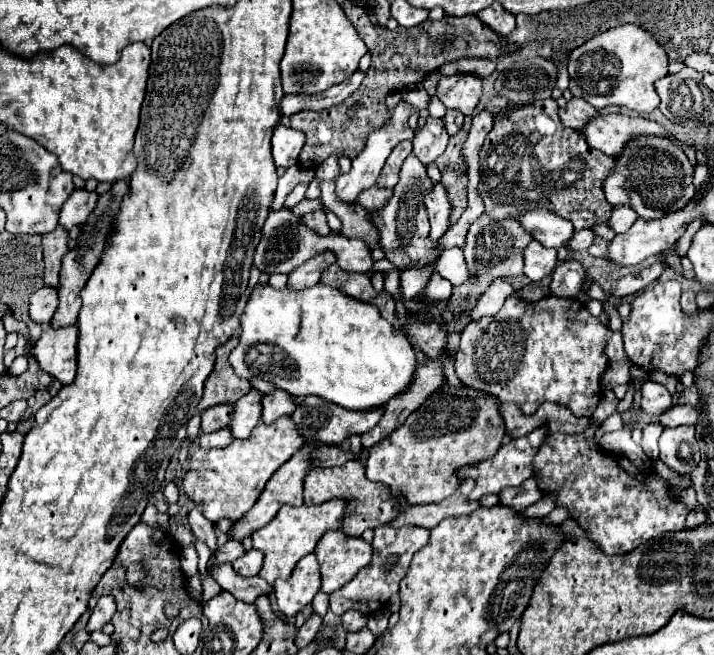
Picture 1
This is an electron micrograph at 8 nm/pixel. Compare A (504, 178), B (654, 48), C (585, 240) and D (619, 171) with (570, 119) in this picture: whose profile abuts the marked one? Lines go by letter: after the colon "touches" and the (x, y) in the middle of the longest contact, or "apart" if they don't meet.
A: touches (564, 125)
B: touches (586, 102)
C: apart
D: apart

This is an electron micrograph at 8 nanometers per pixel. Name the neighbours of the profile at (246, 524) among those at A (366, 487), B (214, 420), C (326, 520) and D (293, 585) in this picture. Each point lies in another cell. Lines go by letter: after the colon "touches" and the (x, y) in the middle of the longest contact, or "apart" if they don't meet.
A: touches (302, 485)
B: apart
C: touches (276, 514)
D: apart

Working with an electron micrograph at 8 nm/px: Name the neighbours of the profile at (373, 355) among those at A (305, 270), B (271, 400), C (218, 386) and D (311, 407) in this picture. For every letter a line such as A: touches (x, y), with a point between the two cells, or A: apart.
A: touches (302, 289)
B: touches (287, 392)
C: touches (230, 361)
D: touches (339, 404)

